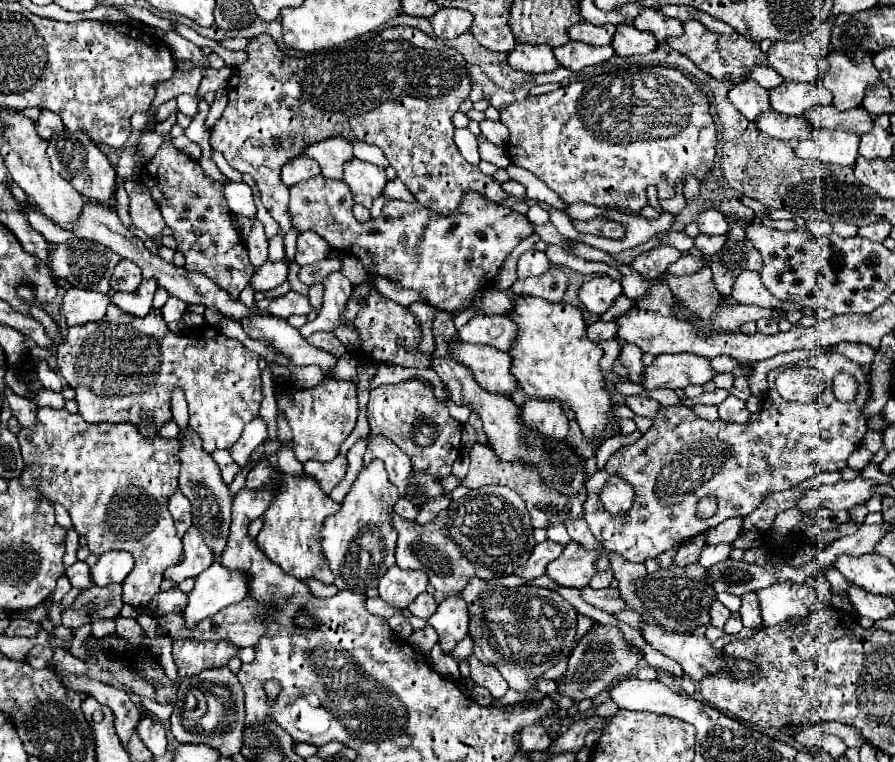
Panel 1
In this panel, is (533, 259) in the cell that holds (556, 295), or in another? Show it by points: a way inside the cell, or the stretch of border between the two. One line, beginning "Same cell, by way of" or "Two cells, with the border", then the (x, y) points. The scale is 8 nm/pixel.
Two cells, with the border (518, 279), (542, 276), (542, 274), (545, 274), (552, 266)

